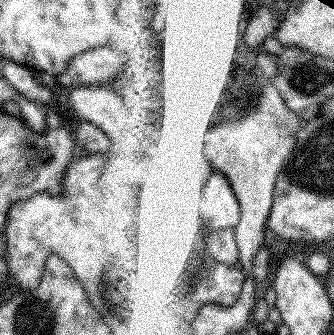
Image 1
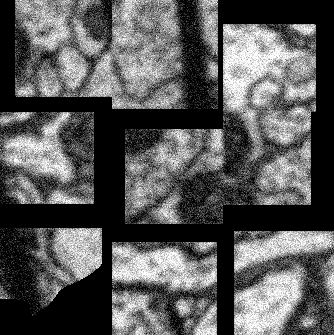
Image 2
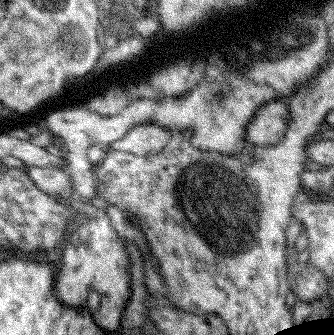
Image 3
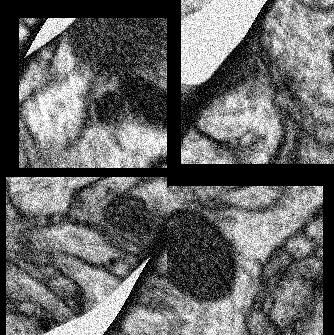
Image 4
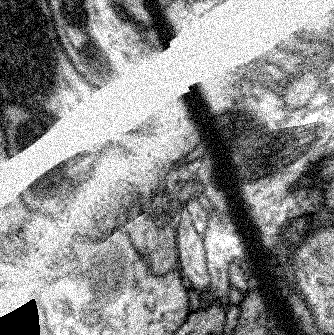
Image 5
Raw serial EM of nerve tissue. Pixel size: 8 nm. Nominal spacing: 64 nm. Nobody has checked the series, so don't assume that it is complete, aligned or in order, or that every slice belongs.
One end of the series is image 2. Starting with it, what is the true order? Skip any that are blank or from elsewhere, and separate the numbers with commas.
2, 1, 5, 4, 3

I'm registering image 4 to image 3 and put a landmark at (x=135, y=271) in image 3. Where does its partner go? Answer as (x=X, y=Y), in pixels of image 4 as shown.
(x=291, y=118)

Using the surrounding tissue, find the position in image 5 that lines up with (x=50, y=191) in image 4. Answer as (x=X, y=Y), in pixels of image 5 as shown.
(x=157, y=301)

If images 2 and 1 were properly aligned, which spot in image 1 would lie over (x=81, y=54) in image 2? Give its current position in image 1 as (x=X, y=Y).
(x=208, y=192)

